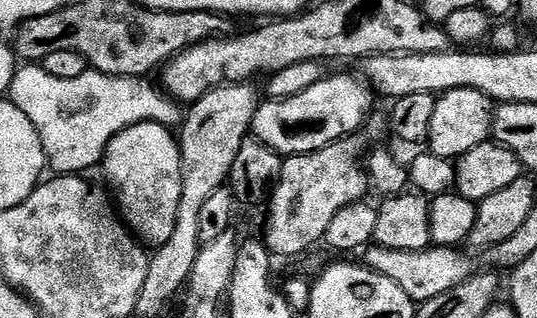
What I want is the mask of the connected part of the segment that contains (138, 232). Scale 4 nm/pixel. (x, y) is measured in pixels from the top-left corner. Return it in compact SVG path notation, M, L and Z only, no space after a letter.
M153 121L132 125L110 139L104 152L103 169L112 184L111 192L124 224L145 246L164 245L166 239L174 235L178 203L182 199L182 163L177 134L169 126Z

